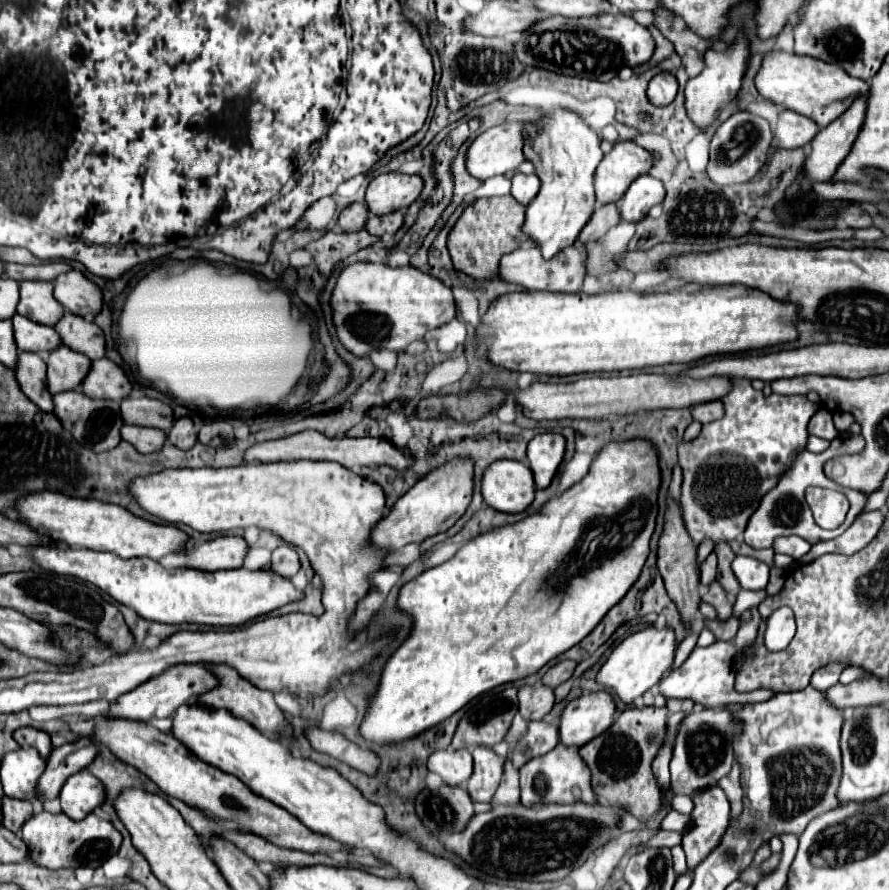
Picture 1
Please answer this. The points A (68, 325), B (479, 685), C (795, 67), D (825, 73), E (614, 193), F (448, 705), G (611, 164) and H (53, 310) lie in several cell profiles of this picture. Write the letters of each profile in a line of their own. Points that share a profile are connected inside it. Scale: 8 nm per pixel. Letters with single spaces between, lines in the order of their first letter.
A
B F
C D
E G
H

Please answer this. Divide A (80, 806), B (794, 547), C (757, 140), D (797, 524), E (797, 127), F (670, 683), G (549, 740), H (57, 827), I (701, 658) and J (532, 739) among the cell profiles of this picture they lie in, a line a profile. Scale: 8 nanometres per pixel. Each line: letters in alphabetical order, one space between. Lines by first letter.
A
B
C
D
E
F I
G J
H

